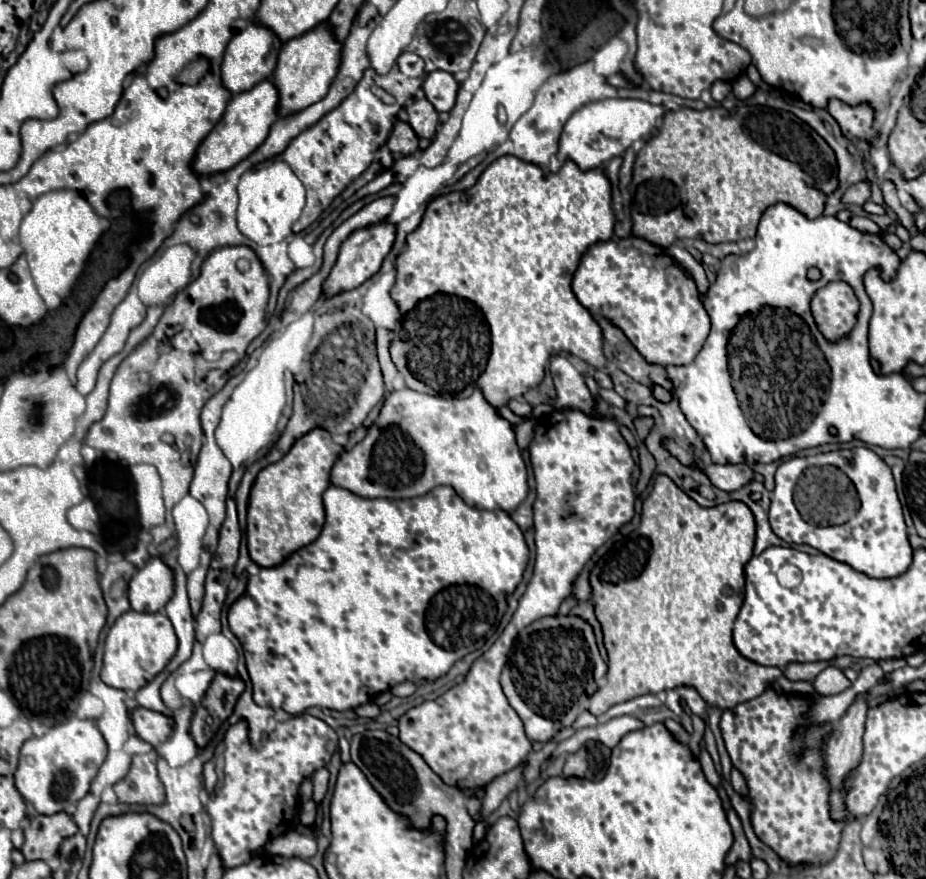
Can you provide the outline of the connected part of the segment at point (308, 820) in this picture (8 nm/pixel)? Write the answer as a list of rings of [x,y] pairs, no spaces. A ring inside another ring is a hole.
[[[313,800],[304,803],[300,811],[300,822],[304,826],[312,826],[316,819],[317,806]]]

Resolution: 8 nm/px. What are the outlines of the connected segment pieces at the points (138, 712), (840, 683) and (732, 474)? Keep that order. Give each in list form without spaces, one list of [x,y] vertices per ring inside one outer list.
[[[133,708],[129,710],[129,718],[133,722],[133,728],[135,728],[135,734],[145,740],[147,744],[151,744],[153,748],[163,744],[171,732],[173,732],[173,720],[159,714],[159,712],[151,712],[147,708]]]
[[[825,668],[817,676],[817,680],[813,682],[813,686],[815,686],[815,690],[821,696],[831,696],[831,694],[839,694],[839,692],[847,690],[851,686],[851,682],[843,674],[843,670],[839,670],[839,668]]]
[[[709,464],[709,466],[703,466],[701,472],[711,480],[713,486],[717,486],[719,490],[725,490],[725,492],[739,490],[749,480],[764,481],[763,476],[753,474],[753,470],[747,464],[723,464],[723,466]]]

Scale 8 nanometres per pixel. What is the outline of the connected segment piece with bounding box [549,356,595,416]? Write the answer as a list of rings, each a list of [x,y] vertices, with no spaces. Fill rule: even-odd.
[[[553,356],[549,360],[549,370],[557,388],[555,408],[575,408],[587,414],[593,414],[595,400],[589,394],[583,376],[575,370],[575,366],[565,356]]]

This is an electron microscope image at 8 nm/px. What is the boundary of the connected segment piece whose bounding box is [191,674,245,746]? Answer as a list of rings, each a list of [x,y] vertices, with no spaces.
[[[215,674],[209,690],[205,692],[203,702],[195,708],[191,720],[191,736],[197,746],[205,746],[213,738],[221,722],[231,716],[233,706],[243,690],[245,684],[241,678]]]

